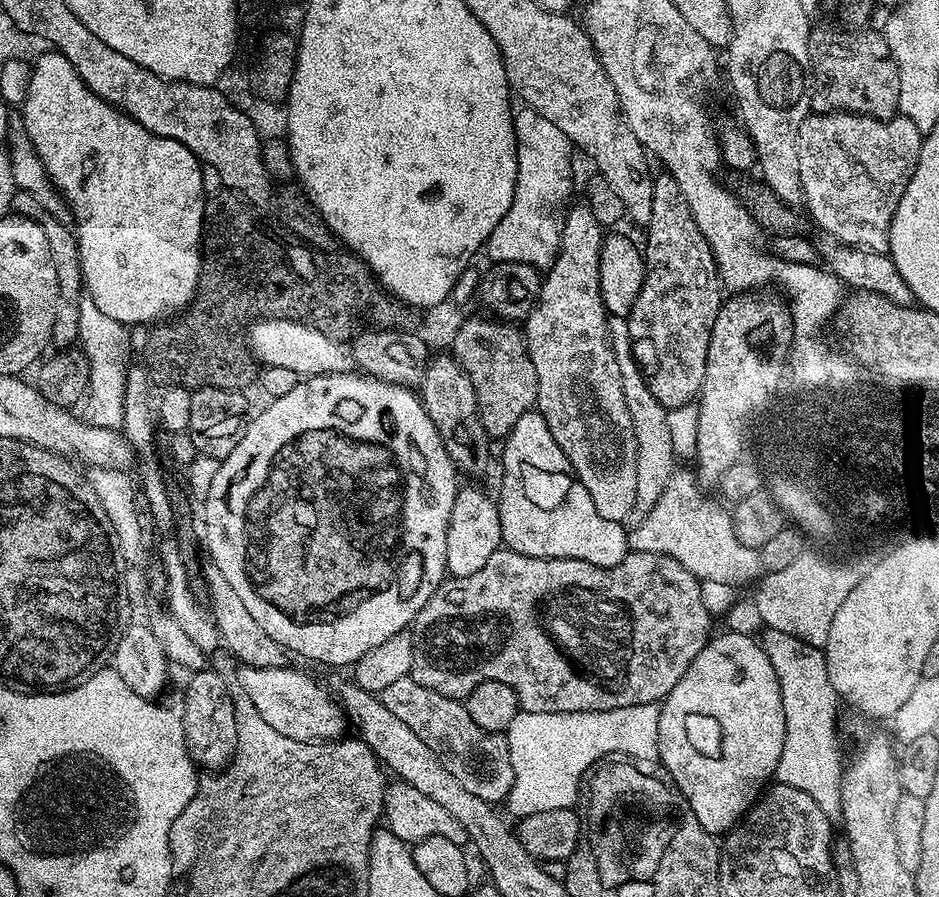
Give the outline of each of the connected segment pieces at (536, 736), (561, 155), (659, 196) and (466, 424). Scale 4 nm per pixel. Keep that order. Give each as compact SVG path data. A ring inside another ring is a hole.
M659 703L622 706L618 710L602 710L601 712L526 712L521 710L514 718L514 722L510 722L506 733L510 746L510 762L514 766L514 786L506 801L509 812L507 815L523 818L530 814L542 814L546 810L572 808L579 796L581 799L582 781L586 773L605 758L612 758L619 754L621 757L631 758L636 762L655 761L660 755L658 750L659 717Z
M524 106L515 113L514 134L518 154L518 178L510 210L494 226L486 245L489 261L522 262L541 270L552 267L560 253L562 220L552 211L563 202L572 188L572 152L574 146L554 122L542 118L538 110Z
M657 175L652 182L652 213L646 226L648 245L643 245L644 281L642 290L626 318L632 335L633 354L638 362L644 381L650 386L650 394L662 402L669 410L684 407L699 397L700 387L706 378L706 354L710 350L710 336L714 322L720 313L722 303L722 281L716 271L716 259L702 234L690 206L686 203L686 194L678 186L673 176Z
M451 354L433 355L428 361L428 369L423 382L418 386L418 395L424 401L426 414L430 414L430 422L438 430L442 438L442 446L446 446L446 454L456 463L457 469L468 478L480 478L488 468L488 459L492 452L488 449L490 437L482 426L482 418L478 410L478 394L474 394L474 382L462 370L462 366Z

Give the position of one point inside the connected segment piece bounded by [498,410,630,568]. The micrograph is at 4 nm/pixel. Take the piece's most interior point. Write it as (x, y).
(545, 511)

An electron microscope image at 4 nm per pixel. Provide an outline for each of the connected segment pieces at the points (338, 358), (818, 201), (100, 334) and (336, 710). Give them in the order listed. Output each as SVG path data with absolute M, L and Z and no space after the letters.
M259 320L247 331L246 340L257 361L269 367L286 366L286 370L295 372L300 378L329 376L332 372L351 372L354 368L352 353L341 341L331 340L326 334L322 334L322 330L314 330L293 320Z
M818 112L809 114L798 130L798 170L802 178L802 190L804 191L803 207L808 207L809 214L822 227L820 229L842 243L851 247L868 248L870 251L887 253L894 210L898 210L898 202L902 202L902 194L906 194L906 186L910 186L912 175L918 166L921 139L922 134L918 130L918 126L914 126L914 122L910 122L910 118L899 114L893 116L890 120L876 120L873 116L857 116L855 112Z
M84 302L80 306L79 330L79 347L90 362L86 404L92 407L91 423L103 428L123 429L124 395L128 381L126 369L129 367L128 355L132 352L132 336L128 333L131 332L129 325L114 322L114 318L102 314L98 306Z
M244 666L239 669L239 676L239 687L246 694L250 694L250 700L254 702L254 706L262 714L262 718L266 718L266 722L270 726L274 726L274 730L278 730L278 734L286 734L286 738L294 738L298 742L307 744L334 740L345 735L346 713L334 699L333 693L331 696L314 677L299 672L296 666L286 668L249 668Z

